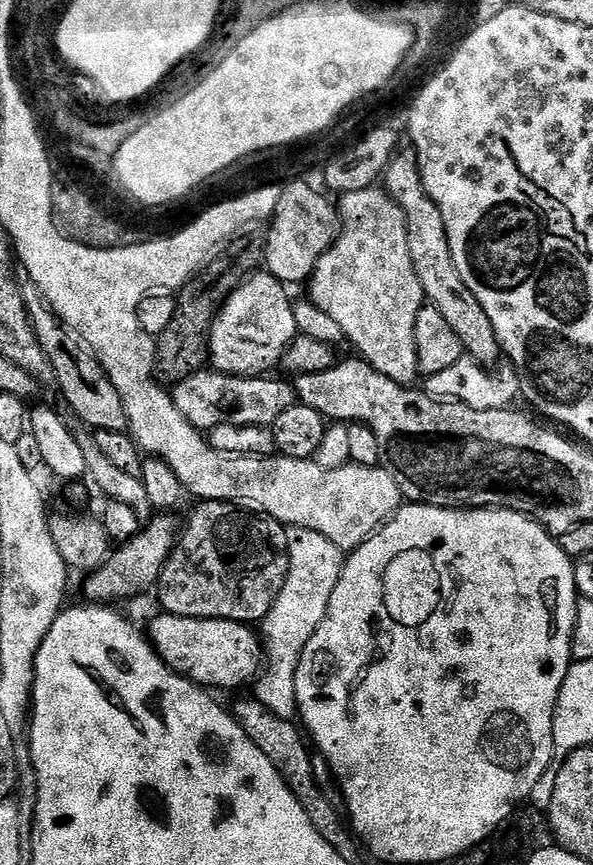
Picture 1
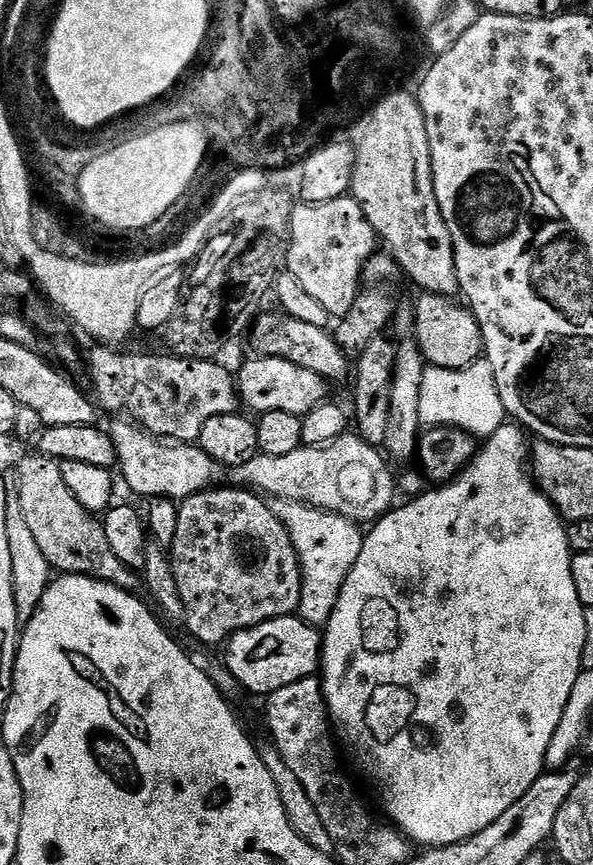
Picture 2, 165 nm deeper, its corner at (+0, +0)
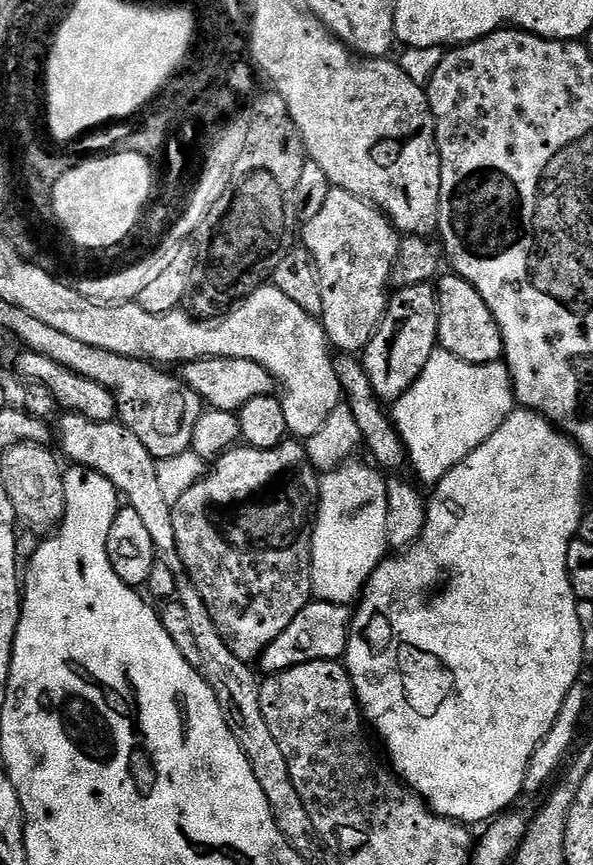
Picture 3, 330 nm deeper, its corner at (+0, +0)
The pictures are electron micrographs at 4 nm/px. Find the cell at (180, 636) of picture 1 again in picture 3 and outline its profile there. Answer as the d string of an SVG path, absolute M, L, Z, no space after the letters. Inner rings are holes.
M313 599L301 610L298 618L294 618L294 622L290 622L290 626L286 626L286 630L282 630L282 634L278 634L270 646L266 646L258 661L259 671L273 676L306 662L340 660L348 651L348 628L351 624L352 612L347 607Z

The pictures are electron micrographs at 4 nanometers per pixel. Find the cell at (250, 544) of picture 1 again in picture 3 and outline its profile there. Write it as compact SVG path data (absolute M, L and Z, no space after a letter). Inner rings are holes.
M289 438L283 444L270 450L258 450L247 446L237 446L216 457L214 467L202 479L190 487L176 504L172 505L172 521L174 522L174 538L178 546L178 554L182 558L182 566L188 571L188 577L194 582L198 594L202 594L202 602L206 602L206 610L210 610L210 618L214 626L218 626L218 634L222 634L222 642L230 646L230 654L245 662L259 661L260 655L298 618L305 606L311 604L312 594L312 526L316 522L316 506L320 503L320 476L317 468L310 462L308 449L303 443Z

